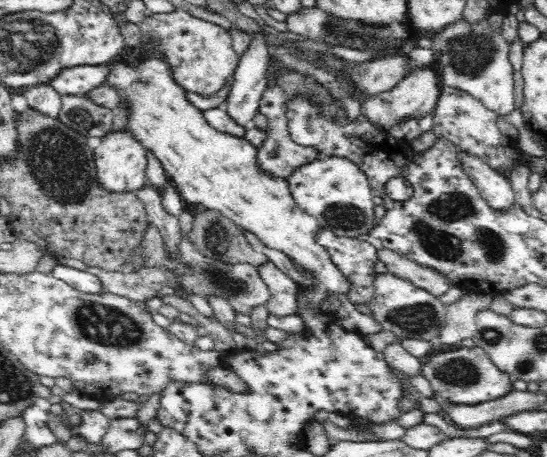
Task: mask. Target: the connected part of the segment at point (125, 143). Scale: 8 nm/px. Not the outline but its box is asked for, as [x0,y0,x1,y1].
[94,128,148,192]

